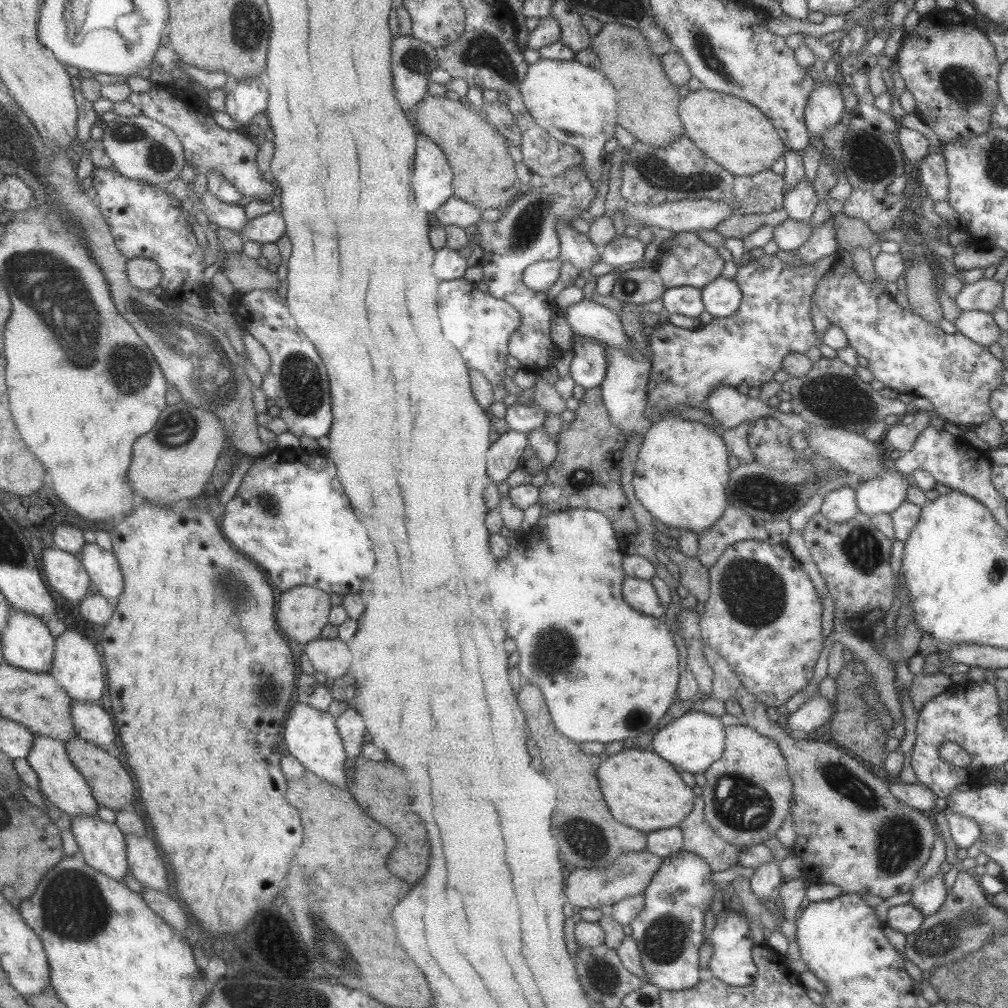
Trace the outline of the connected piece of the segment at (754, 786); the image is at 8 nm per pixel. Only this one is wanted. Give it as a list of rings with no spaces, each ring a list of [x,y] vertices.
[[[742,722],[736,726],[725,726],[725,748],[721,758],[711,763],[703,773],[707,780],[703,788],[705,822],[737,852],[773,838],[792,807],[792,782],[787,772],[785,758],[775,740],[758,734]]]

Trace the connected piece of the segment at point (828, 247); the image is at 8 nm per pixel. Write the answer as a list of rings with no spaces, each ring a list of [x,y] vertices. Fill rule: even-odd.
[[[831,217],[822,222],[818,227],[814,227],[810,238],[805,240],[801,247],[793,251],[795,260],[800,265],[809,265],[820,260],[823,256],[837,253],[839,247],[833,230],[833,219]]]

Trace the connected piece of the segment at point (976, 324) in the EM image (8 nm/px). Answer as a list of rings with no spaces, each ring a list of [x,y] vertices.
[[[979,310],[961,311],[952,324],[957,333],[984,347],[996,342],[1000,336],[1000,328],[993,321],[991,313]]]

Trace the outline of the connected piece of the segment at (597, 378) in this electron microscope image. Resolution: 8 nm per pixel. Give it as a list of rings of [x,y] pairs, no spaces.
[[[573,335],[573,356],[569,365],[569,377],[576,386],[587,390],[601,385],[605,378],[606,358],[597,340]]]

